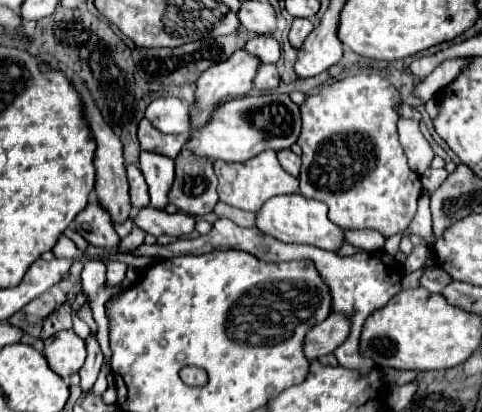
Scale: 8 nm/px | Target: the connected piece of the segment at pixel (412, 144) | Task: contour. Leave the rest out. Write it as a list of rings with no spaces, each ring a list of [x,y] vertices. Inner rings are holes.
[[[398,120],[398,134],[400,134],[400,144],[404,148],[404,154],[408,156],[408,166],[416,172],[422,174],[424,170],[430,168],[430,162],[434,160],[434,152],[428,144],[428,140],[420,132],[420,124],[416,120]]]

